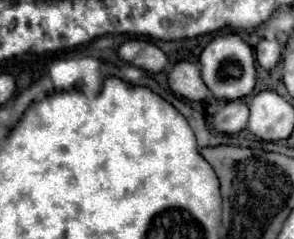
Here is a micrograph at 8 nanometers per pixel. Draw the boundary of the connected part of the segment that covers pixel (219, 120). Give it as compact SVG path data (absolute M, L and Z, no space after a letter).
M243 101L225 103L213 117L213 127L219 133L239 133L249 119L249 107Z

